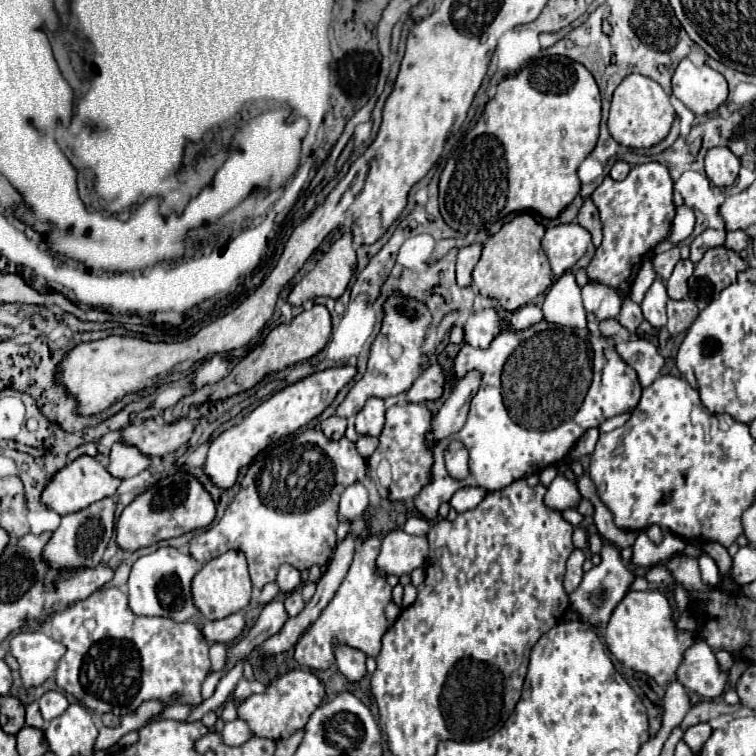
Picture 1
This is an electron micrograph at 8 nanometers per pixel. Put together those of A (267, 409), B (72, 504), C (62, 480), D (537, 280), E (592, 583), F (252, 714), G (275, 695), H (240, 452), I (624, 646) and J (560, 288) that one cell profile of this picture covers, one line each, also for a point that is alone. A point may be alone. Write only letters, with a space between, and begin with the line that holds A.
A H
B C
D
E
F G
I
J

